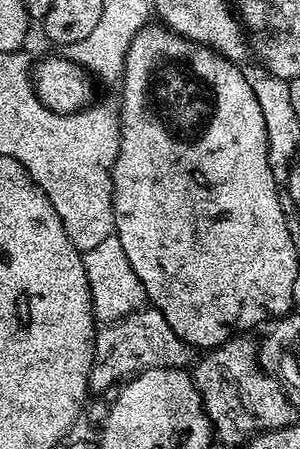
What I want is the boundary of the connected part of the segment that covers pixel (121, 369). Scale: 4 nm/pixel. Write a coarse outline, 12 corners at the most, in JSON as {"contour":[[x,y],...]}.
{"contour":[[140,309],[94,340],[89,391],[154,368],[191,367],[193,347]]}

